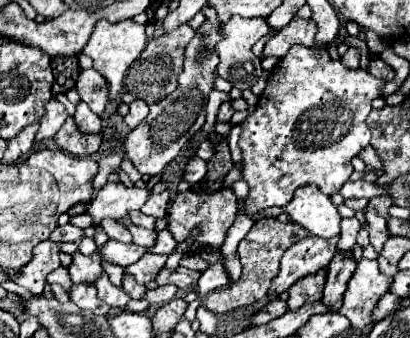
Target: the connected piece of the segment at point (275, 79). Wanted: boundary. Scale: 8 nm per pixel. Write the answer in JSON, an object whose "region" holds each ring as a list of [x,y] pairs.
{"region":[[[302,44],[292,46],[272,70],[254,112],[242,122],[238,144],[244,156],[244,180],[250,186],[246,198],[248,216],[254,218],[256,212],[270,206],[286,206],[292,200],[294,190],[304,184],[316,184],[328,196],[338,192],[352,174],[352,158],[358,156],[370,142],[370,128],[364,120],[370,114],[372,100],[382,96],[380,90],[384,84],[386,80],[376,78],[362,68],[352,70],[340,60],[332,60],[328,50]]]}

